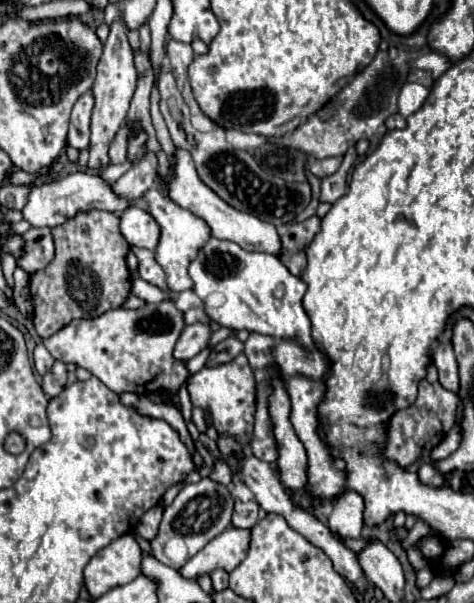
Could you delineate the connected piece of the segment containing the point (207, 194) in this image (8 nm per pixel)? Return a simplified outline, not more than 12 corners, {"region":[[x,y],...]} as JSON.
{"region":[[175,148],[167,196],[215,238],[279,254],[277,228],[223,202]]}

